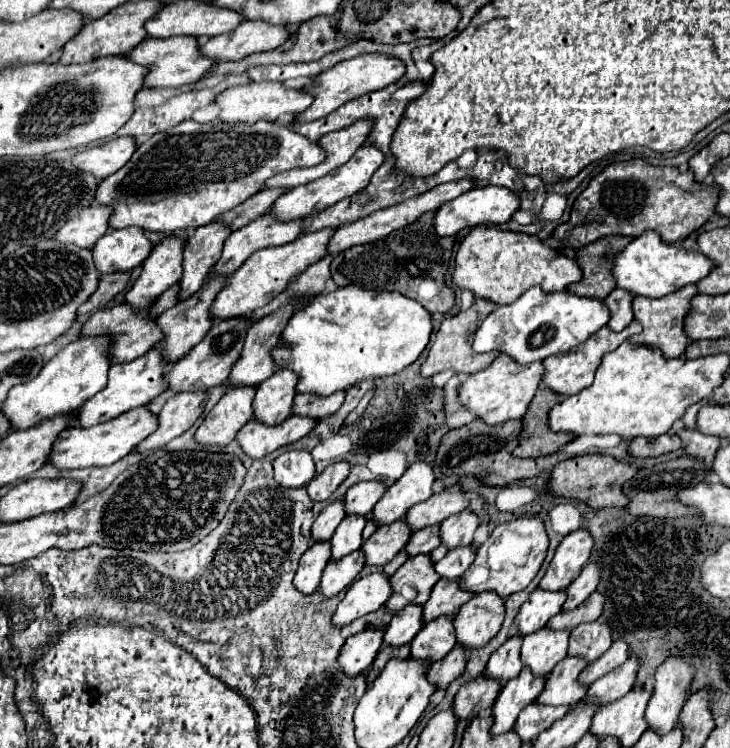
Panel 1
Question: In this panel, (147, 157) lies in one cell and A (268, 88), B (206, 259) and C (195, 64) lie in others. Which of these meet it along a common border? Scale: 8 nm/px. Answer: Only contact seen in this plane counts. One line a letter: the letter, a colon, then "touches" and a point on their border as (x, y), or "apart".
A: touches (246, 123)
B: touches (204, 224)
C: apart

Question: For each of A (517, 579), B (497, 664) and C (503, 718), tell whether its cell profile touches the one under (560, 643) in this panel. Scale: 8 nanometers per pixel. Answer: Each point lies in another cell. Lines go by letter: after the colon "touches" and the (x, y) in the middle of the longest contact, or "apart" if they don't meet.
A: apart
B: touches (519, 653)
C: touches (533, 674)

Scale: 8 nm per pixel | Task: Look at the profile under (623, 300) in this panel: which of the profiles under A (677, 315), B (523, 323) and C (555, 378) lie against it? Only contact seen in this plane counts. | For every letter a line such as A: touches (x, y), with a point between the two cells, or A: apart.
A: touches (631, 308)
B: touches (607, 310)
C: touches (620, 330)

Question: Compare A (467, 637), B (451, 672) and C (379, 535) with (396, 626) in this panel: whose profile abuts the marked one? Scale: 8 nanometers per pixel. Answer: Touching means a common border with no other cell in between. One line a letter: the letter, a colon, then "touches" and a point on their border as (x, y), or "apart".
A: apart
B: apart
C: apart

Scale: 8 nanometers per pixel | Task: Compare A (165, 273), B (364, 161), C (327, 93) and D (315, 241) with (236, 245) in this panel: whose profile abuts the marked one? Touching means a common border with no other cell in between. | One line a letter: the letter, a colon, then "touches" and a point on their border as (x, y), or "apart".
A: apart
B: touches (284, 220)
C: apart
D: touches (259, 250)

